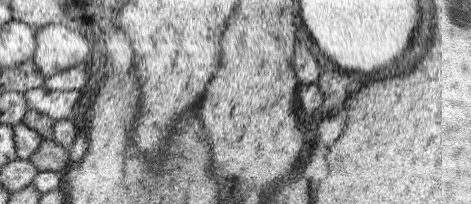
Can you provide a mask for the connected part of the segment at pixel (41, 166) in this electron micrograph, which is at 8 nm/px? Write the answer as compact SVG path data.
M52 138L42 139L37 150L28 158L38 172L60 173L67 171L71 165L69 151Z

